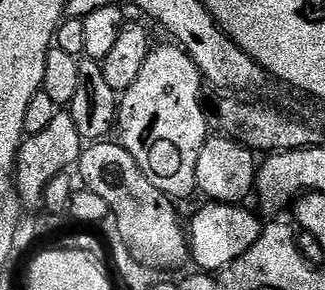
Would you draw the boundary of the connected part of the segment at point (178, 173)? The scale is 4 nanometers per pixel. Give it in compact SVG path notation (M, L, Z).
M153 44L142 72L118 101L119 140L134 157L146 178L171 199L197 192L198 155L210 136L208 117L200 106L200 68L181 46Z

